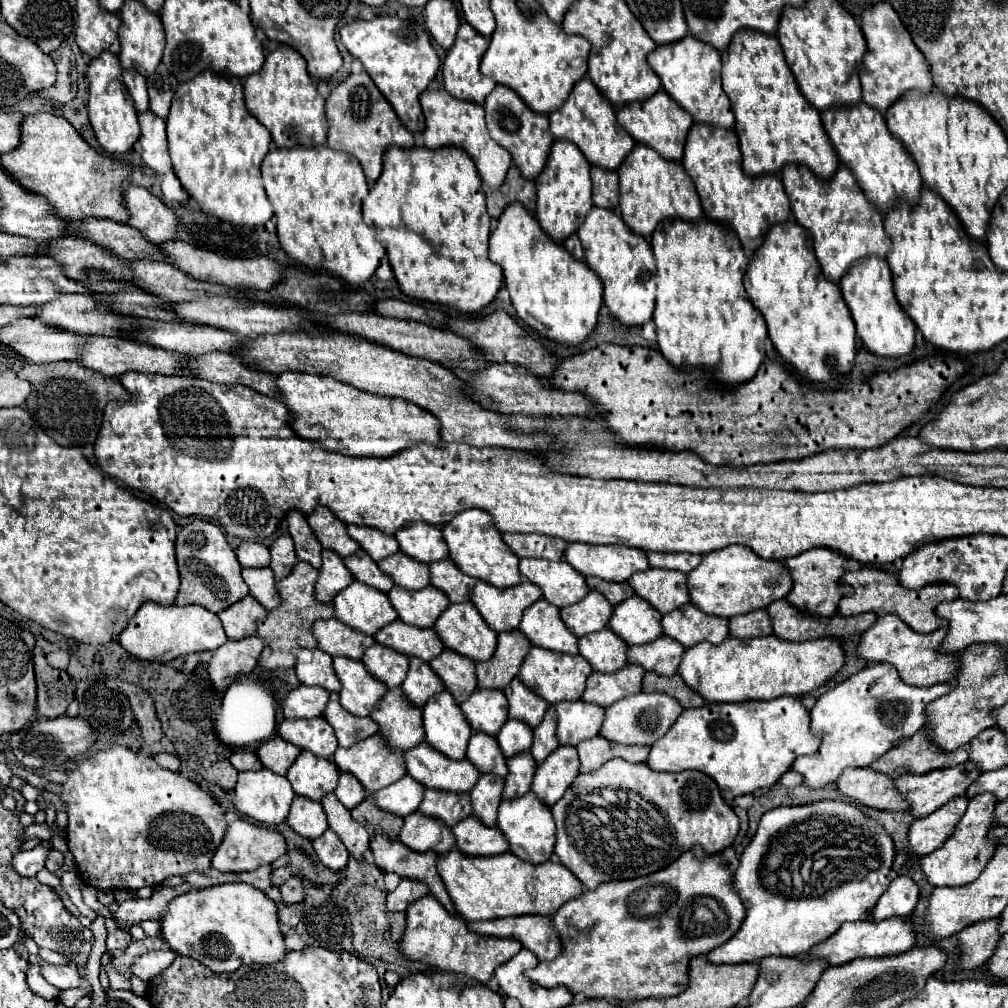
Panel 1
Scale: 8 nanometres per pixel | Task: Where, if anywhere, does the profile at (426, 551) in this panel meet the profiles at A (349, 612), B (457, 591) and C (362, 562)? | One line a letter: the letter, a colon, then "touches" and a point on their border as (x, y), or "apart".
A: apart
B: touches (438, 560)
C: apart

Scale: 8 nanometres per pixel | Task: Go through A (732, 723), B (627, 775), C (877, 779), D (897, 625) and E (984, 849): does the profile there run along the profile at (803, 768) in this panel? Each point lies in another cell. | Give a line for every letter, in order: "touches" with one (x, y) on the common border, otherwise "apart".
A: touches (813, 734)
B: apart
C: touches (848, 768)
D: touches (901, 678)
E: apart

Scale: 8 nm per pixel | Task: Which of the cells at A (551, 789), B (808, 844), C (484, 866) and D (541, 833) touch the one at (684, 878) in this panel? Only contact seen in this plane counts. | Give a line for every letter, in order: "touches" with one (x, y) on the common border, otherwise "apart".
A: apart
B: touches (741, 921)
C: touches (565, 903)
D: apart

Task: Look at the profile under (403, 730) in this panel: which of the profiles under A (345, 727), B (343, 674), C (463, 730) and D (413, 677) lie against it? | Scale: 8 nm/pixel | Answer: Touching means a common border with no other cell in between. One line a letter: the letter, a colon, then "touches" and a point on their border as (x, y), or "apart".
A: touches (375, 722)
B: touches (376, 702)
C: touches (422, 724)
D: touches (406, 700)

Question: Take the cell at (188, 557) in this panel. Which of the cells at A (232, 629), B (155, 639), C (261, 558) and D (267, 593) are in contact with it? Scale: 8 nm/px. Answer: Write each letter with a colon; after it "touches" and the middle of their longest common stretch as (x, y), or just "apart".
A: touches (232, 604)
B: touches (197, 604)
C: touches (238, 560)
D: touches (244, 580)

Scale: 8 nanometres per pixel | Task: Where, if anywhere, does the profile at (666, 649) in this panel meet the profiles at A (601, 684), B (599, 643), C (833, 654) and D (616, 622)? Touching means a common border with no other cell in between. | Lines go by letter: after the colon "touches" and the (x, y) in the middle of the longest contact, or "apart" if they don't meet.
A: touches (638, 665)
B: touches (625, 655)
C: touches (679, 661)
D: touches (646, 642)

